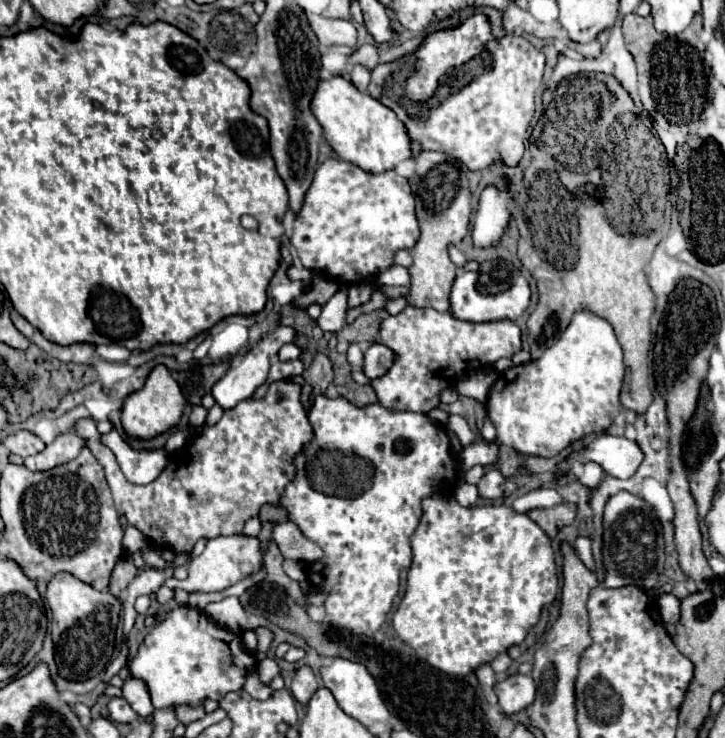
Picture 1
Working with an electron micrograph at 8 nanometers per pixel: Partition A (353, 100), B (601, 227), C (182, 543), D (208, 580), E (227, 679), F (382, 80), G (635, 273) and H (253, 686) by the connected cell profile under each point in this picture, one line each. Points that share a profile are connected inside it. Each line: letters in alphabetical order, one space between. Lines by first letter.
A
B G
C
D
E
F
H

